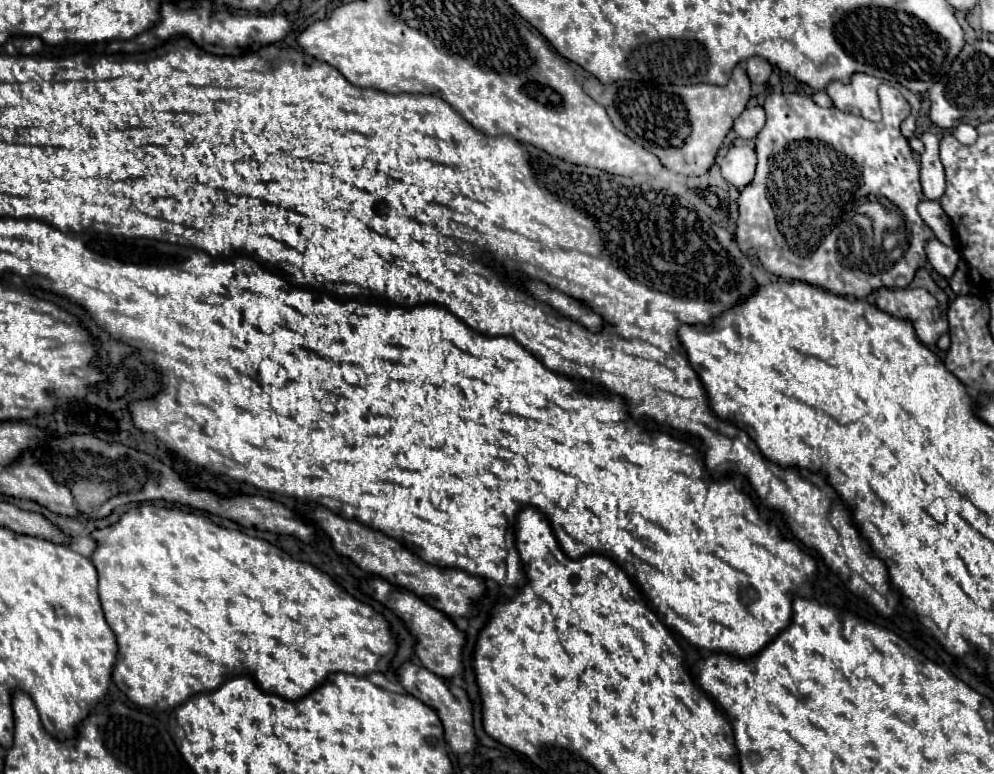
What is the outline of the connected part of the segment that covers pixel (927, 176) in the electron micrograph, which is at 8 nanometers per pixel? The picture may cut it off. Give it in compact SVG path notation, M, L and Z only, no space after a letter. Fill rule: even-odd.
M924 133L922 137L924 153L920 159L920 183L924 189L924 197L930 201L938 201L946 189L944 167L940 161L940 139L934 133Z

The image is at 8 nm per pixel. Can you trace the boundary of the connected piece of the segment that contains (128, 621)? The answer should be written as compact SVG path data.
M142 503L142 505L136 505L130 511L126 511L114 525L104 527L104 529L94 529L92 539L98 545L92 553L92 563L100 577L100 601L102 601L104 617L118 641L118 657L116 657L116 665L112 669L112 681L136 705L174 709L174 707L182 705L188 697L192 697L196 693L204 693L204 691L214 691L224 681L228 681L232 677L240 677L240 675L248 675L248 677L256 679L256 683L266 693L274 693L274 695L294 701L294 699L308 695L318 685L322 685L328 673L344 671L344 673L364 677L374 671L384 671L396 651L396 643L392 639L392 633L390 633L384 617L378 615L372 607L368 607L368 605L356 601L352 595L348 595L326 573L314 569L308 563L292 559L288 553L270 545L264 539L256 539L242 531L220 527L204 515L196 515L190 511L176 509L176 507L156 507L150 503Z

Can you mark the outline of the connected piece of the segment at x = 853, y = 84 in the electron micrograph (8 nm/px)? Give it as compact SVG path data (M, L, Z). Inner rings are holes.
M854 73L848 85L834 81L826 87L826 93L830 95L836 109L844 113L862 115L870 121L878 121L878 109L880 109L878 87L882 83L884 81L878 77L866 73Z

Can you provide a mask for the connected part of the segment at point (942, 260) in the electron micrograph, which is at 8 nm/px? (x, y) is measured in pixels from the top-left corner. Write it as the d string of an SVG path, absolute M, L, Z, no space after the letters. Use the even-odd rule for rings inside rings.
M936 237L930 239L926 243L926 255L932 263L932 267L946 279L950 279L956 271L956 263L958 263L958 251L952 247L946 247L944 243L940 243Z

